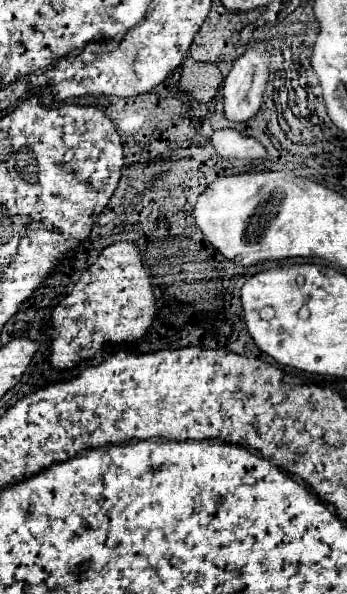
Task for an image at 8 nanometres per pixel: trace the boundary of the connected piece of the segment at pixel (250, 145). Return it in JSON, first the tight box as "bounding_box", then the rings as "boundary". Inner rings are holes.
{"bounding_box":[210,129,266,159],"boundary":[[[220,129],[212,135],[210,143],[214,145],[216,153],[226,159],[264,159],[266,149],[254,137],[246,137],[236,129]]]}

